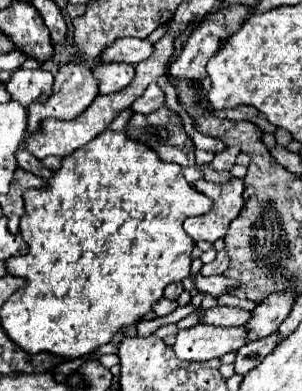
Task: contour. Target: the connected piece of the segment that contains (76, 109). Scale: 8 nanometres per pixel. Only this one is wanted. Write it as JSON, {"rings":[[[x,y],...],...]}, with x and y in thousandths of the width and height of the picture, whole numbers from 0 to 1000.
{"rings":[[[209,164],[182,194],[182,210],[175,210],[175,235],[156,256],[142,261],[109,261],[96,266],[89,276],[89,338],[83,338],[83,353],[103,348],[103,338],[129,338],[142,307],[156,302],[195,302],[195,307],[242,307],[255,302],[275,281],[288,281],[288,271],[315,256],[315,246],[328,240],[321,235],[321,220],[315,220],[315,199],[301,194],[301,179],[275,164]]]}

